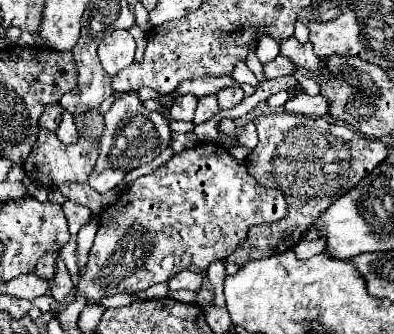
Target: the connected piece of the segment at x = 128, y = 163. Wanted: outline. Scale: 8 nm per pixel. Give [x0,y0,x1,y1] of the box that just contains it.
[88,92,170,194]

